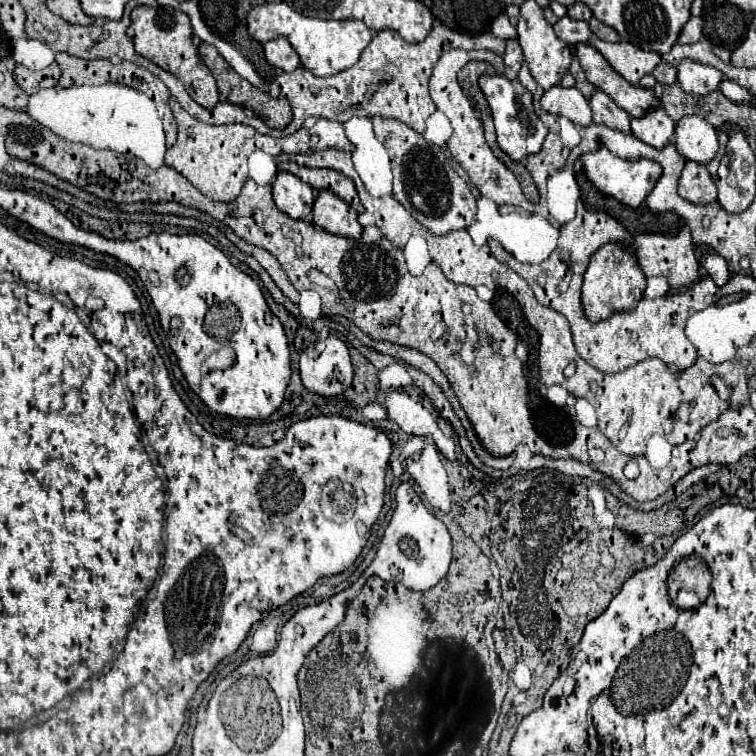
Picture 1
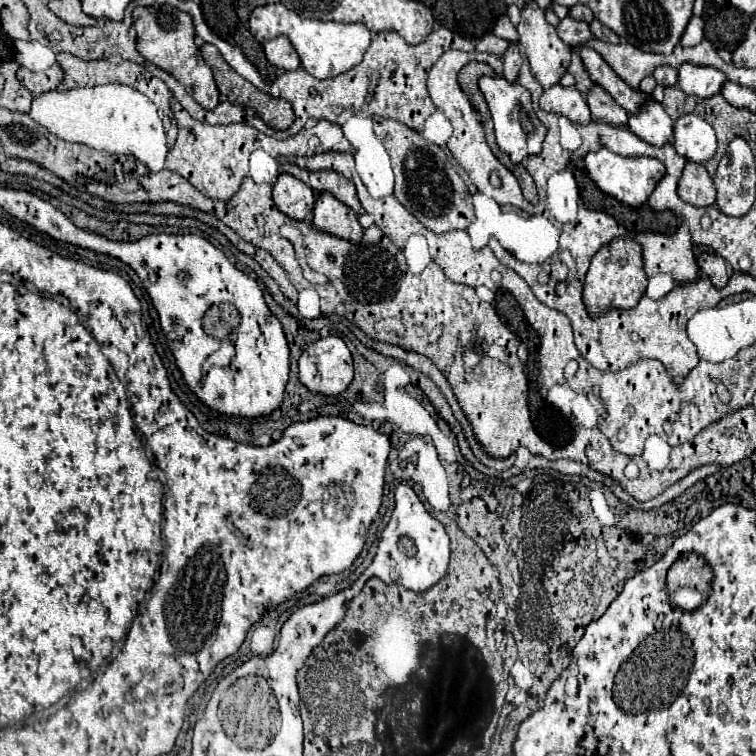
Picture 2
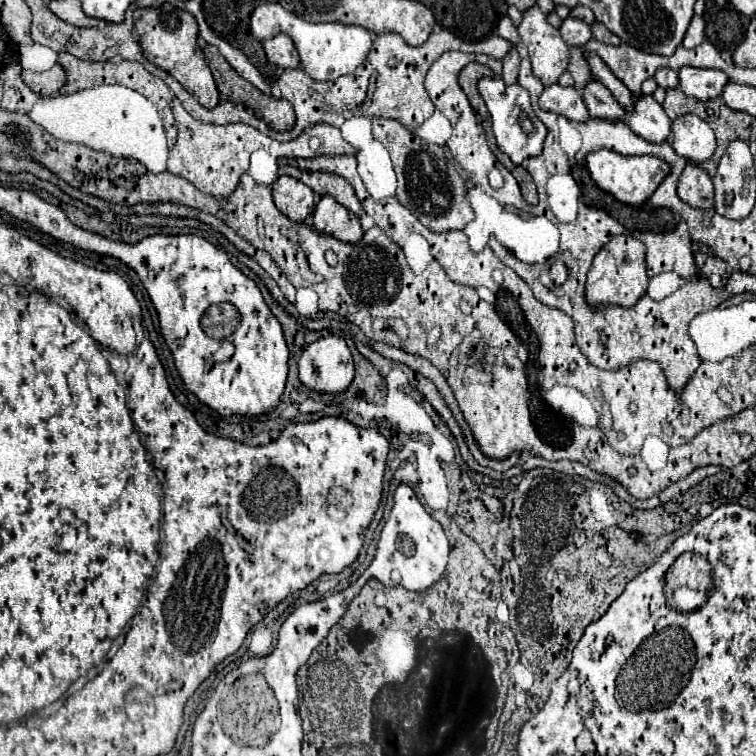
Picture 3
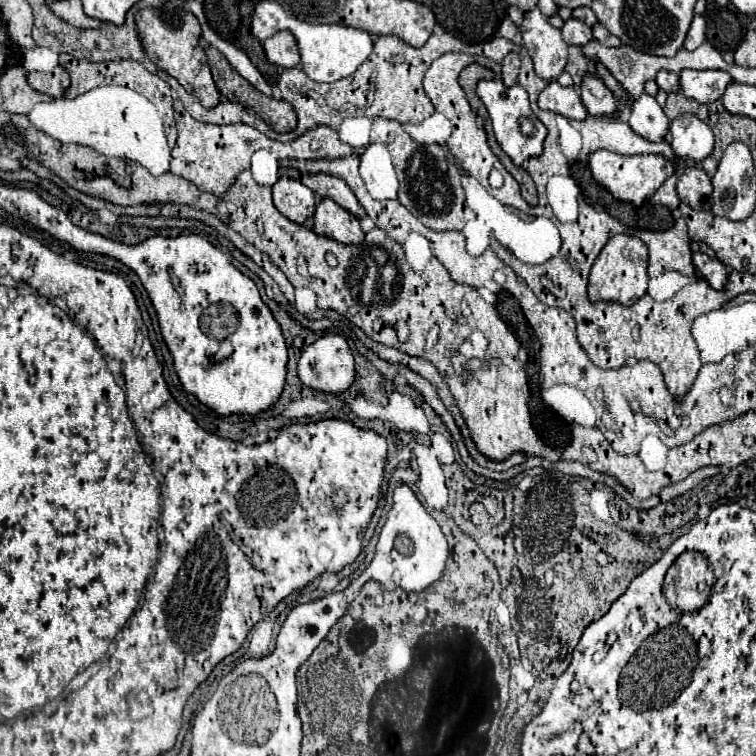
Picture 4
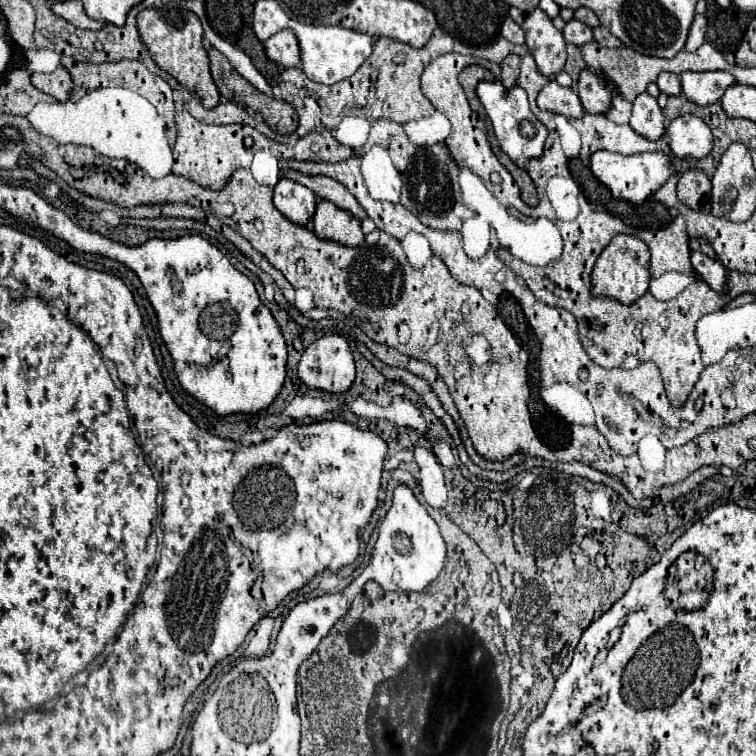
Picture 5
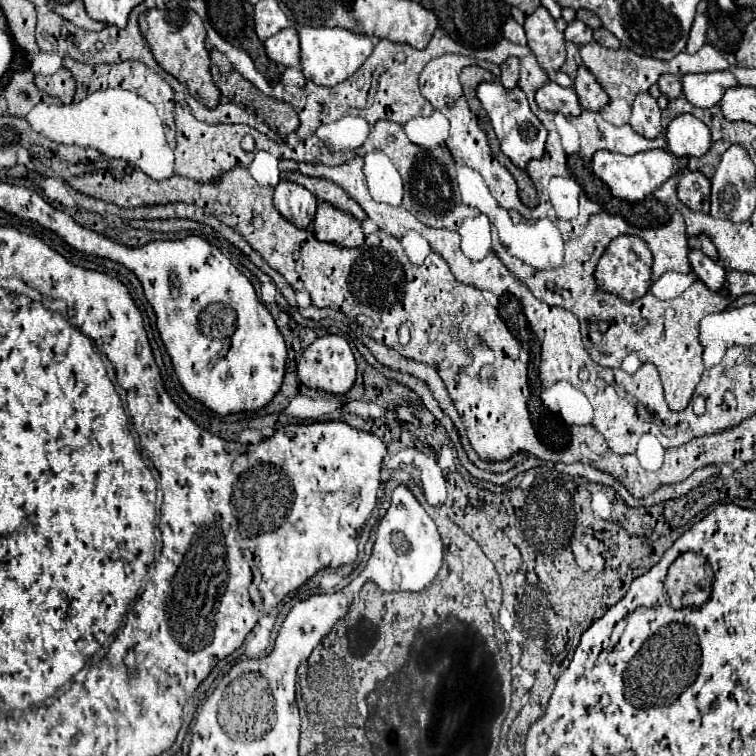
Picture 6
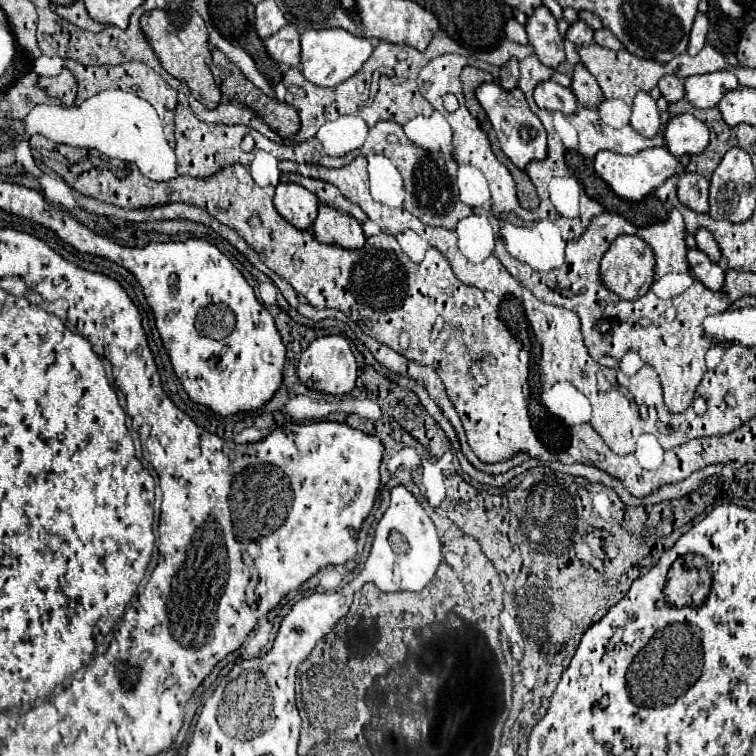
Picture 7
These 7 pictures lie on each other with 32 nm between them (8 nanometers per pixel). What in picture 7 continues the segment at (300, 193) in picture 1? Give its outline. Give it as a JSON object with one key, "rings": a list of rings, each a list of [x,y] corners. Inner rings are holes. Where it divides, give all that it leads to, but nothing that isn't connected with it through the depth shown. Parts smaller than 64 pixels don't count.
{"rings":[[[278,184],[274,194],[276,210],[298,230],[308,230],[318,214],[318,198],[298,184]]]}

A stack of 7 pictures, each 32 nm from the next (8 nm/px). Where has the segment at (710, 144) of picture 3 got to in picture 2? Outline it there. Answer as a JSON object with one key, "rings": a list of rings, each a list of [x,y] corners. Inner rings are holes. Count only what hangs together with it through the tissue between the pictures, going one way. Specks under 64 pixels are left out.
{"rings":[[[686,114],[674,122],[674,148],[686,160],[702,164],[716,152],[716,134],[704,118]]]}

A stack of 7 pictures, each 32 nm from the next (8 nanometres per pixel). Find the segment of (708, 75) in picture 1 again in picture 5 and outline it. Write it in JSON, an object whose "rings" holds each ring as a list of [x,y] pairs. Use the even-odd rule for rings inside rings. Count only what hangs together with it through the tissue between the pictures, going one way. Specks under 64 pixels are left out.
{"rings":[[[684,72],[680,76],[684,96],[698,104],[710,106],[722,98],[726,88],[734,86],[736,80],[730,72]]]}

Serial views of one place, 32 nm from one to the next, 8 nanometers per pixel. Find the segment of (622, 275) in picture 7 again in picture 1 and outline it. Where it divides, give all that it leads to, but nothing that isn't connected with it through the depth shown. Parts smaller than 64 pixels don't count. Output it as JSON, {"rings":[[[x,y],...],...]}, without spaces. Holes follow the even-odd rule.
{"rings":[[[610,242],[604,244],[600,250],[596,250],[590,258],[588,270],[584,274],[584,286],[582,286],[582,306],[586,312],[586,318],[590,322],[604,320],[614,312],[626,312],[634,310],[638,300],[642,298],[646,288],[646,276],[640,270],[638,258],[632,252],[628,244],[622,242]]]}

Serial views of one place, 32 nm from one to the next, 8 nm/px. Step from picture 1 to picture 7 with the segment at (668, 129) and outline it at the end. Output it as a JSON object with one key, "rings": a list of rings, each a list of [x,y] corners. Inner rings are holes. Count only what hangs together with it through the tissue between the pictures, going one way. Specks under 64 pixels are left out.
{"rings":[[[634,100],[630,124],[638,134],[652,138],[660,130],[660,112],[656,108],[656,102],[654,100]]]}

